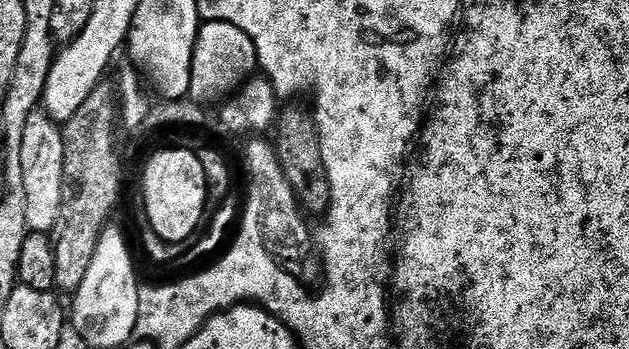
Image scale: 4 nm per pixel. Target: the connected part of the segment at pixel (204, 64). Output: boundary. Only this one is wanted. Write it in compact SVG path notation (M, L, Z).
M204 22L193 49L193 65L189 77L190 100L192 103L208 105L218 104L235 94L248 79L256 74L259 67L259 52L251 38L237 25L228 23Z

